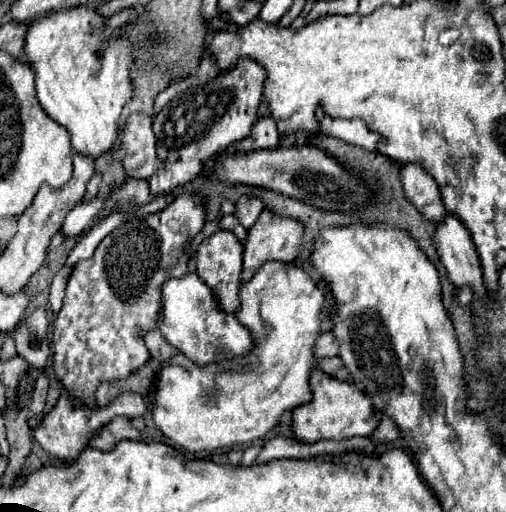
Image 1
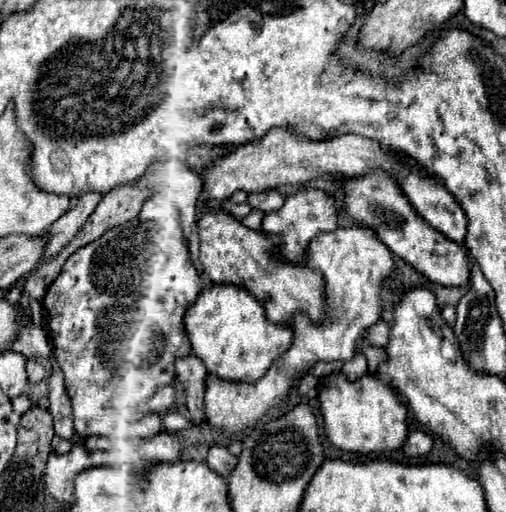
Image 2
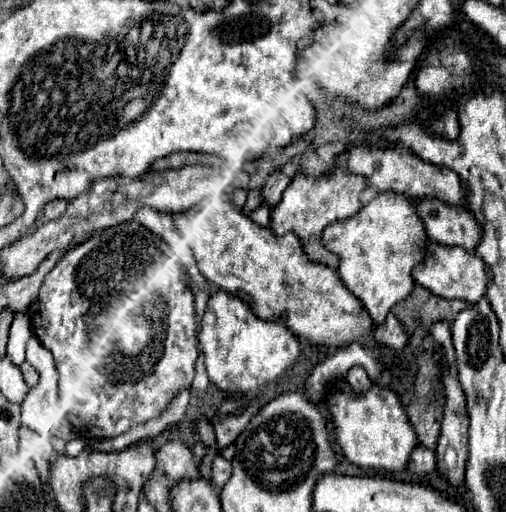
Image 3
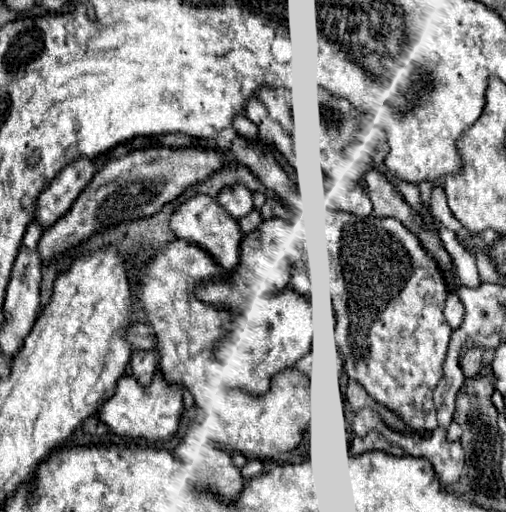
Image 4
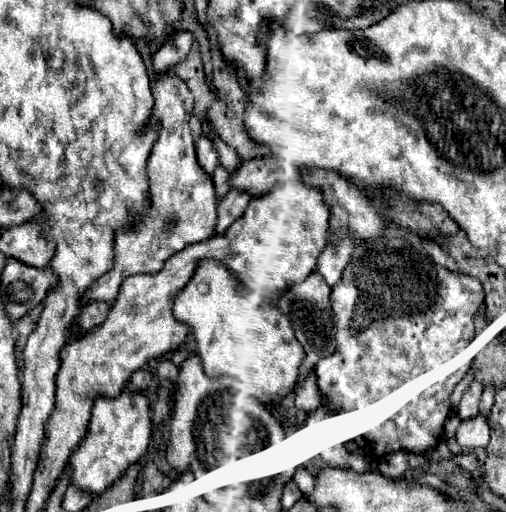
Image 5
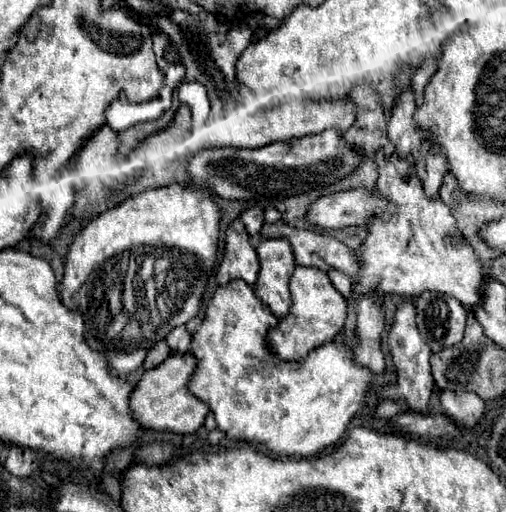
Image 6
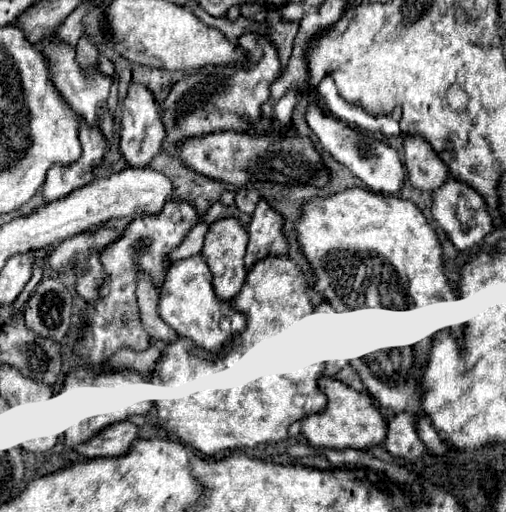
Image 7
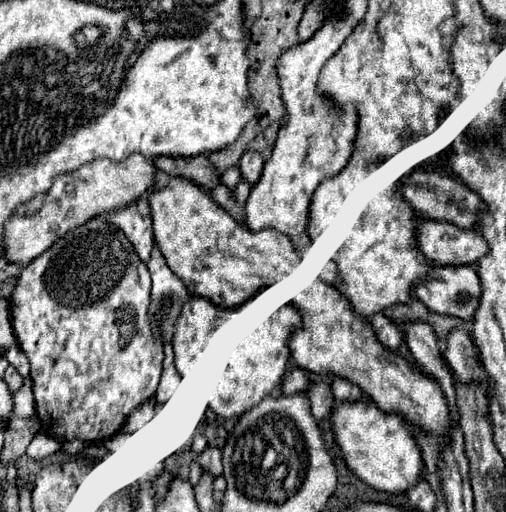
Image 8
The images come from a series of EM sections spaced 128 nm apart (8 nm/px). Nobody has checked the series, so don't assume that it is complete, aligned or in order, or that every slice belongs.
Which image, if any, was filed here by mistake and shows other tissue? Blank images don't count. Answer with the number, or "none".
none

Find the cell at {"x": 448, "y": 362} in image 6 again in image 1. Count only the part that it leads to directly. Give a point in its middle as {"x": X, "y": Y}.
{"x": 26, "y": 388}

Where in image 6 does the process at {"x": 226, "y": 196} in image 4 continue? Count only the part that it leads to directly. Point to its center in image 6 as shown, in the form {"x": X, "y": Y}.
{"x": 252, "y": 218}

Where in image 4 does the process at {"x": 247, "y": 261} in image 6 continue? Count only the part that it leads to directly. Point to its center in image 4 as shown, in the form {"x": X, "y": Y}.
{"x": 199, "y": 220}

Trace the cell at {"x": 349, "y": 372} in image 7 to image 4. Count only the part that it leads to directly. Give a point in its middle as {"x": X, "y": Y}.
{"x": 144, "y": 363}

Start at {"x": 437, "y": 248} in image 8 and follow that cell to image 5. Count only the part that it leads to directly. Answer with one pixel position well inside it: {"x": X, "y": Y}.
{"x": 24, "y": 243}

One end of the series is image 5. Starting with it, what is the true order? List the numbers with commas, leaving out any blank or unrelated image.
5, 8, 3, 2, 4, 1, 7, 6

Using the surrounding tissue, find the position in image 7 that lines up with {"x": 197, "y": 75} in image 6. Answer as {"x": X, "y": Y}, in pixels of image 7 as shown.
{"x": 313, "y": 73}

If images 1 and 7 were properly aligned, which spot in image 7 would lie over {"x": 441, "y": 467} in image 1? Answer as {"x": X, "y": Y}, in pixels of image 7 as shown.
{"x": 463, "y": 481}

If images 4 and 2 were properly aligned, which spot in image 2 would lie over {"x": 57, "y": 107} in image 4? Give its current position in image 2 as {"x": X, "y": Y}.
{"x": 445, "y": 106}

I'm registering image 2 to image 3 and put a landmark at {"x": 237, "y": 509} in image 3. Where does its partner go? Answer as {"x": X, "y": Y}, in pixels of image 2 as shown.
{"x": 235, "y": 508}

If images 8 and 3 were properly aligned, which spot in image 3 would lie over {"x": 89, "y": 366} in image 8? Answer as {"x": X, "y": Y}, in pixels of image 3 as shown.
{"x": 113, "y": 365}

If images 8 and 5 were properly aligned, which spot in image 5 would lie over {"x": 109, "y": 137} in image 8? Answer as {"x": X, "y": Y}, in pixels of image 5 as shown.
{"x": 360, "y": 140}

